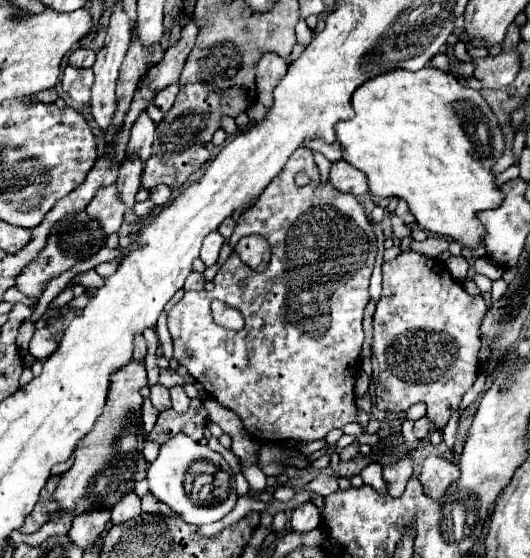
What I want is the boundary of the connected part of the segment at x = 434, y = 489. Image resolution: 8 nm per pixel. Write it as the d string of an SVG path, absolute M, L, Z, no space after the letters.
M429 455L425 461L423 461L423 467L421 467L421 475L419 475L419 481L425 489L425 493L431 497L431 499L439 499L445 489L459 477L459 469L455 463L443 459L443 457L437 457L437 455Z

